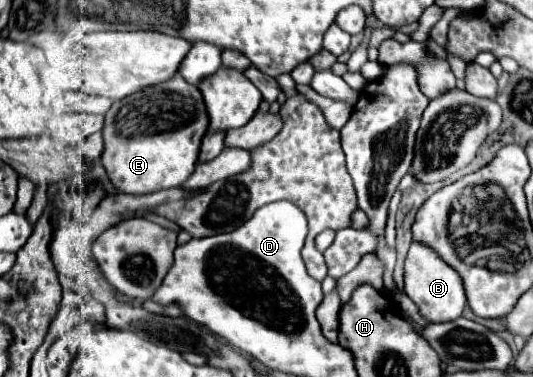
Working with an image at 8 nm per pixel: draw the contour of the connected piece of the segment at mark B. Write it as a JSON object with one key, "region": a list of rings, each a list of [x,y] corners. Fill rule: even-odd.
{"region":[[[416,242],[410,246],[404,264],[404,292],[418,306],[420,314],[428,322],[452,322],[460,318],[466,306],[462,280],[456,274],[456,270],[452,270],[446,262],[442,262],[434,250],[428,250],[426,246],[420,246]]]}

